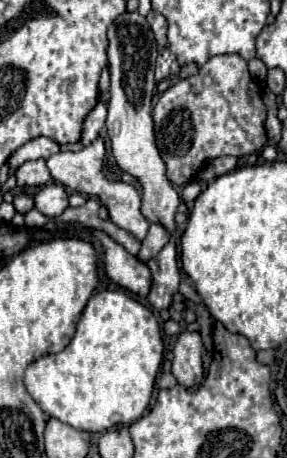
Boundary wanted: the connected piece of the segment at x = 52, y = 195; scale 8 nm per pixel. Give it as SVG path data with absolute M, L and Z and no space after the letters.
M46 184L36 196L36 210L40 210L42 214L56 218L60 216L66 208L68 208L68 194L64 190L64 186L60 184Z

